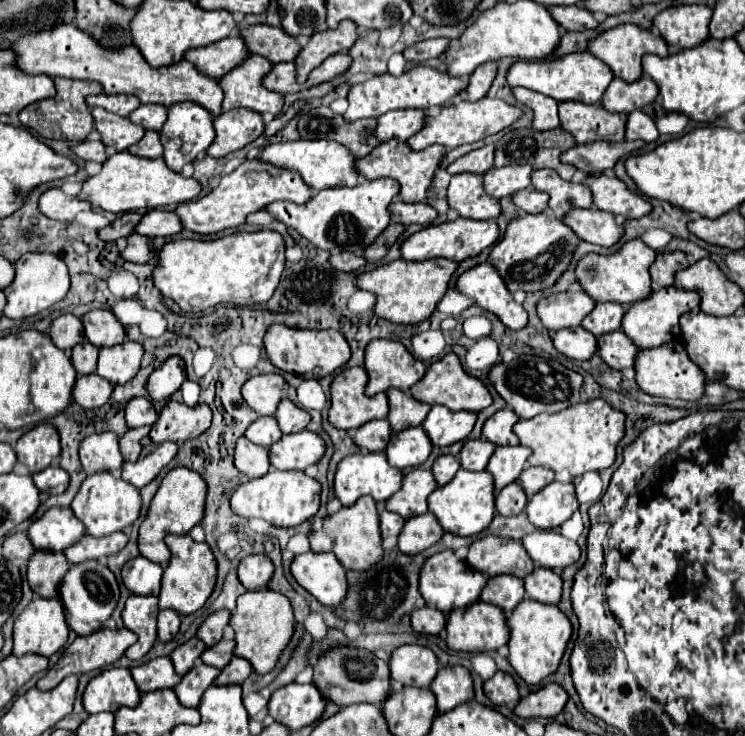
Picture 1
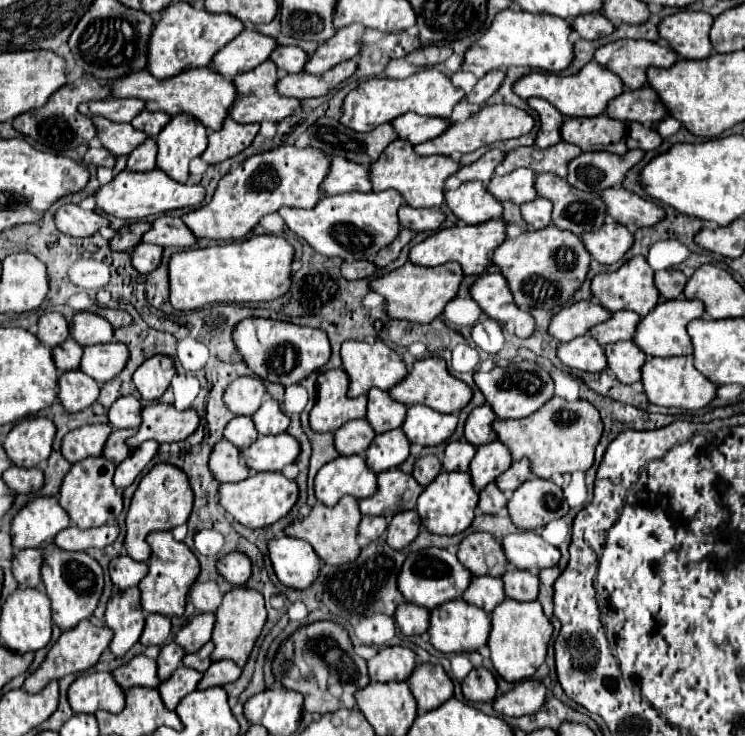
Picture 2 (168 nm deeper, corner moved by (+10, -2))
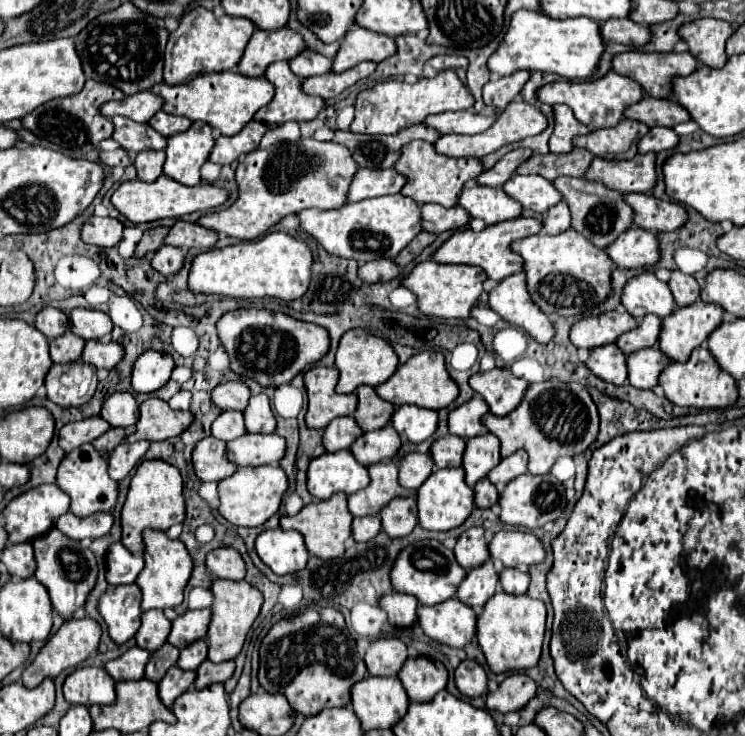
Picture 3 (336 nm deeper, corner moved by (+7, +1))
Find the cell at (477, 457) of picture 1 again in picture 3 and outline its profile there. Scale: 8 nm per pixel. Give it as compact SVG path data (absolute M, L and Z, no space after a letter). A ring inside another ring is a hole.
M449 434L449 436L437 438L433 442L429 454L437 468L459 468L463 450L465 450L465 442L459 436Z

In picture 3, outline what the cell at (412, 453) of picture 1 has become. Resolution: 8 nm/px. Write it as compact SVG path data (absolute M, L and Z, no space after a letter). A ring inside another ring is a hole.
M391 426L365 432L361 434L353 444L351 444L351 454L355 460L359 460L363 466L381 462L381 460L391 460L401 446L401 438Z

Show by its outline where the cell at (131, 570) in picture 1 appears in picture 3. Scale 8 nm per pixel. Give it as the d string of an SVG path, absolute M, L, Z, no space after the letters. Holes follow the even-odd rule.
M113 542L107 550L107 582L109 584L131 584L143 570L143 556L131 554L121 542Z

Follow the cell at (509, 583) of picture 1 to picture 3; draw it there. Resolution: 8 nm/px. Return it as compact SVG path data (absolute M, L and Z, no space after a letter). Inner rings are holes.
M487 560L483 566L471 568L467 572L461 586L457 588L457 598L475 610L481 610L485 602L495 594L497 582L499 582L499 576L493 568L493 562Z

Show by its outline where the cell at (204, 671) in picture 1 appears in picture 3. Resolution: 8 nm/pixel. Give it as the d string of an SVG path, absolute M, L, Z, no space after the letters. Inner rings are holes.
M171 666L165 674L165 678L159 682L159 698L165 706L171 706L177 696L187 692L195 682L195 672L181 670L179 666Z

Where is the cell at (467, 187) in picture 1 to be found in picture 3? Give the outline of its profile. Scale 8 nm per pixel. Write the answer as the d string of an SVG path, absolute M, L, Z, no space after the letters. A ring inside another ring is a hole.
M473 186L465 188L459 196L459 204L473 216L481 218L487 226L515 220L521 216L523 206L509 198L503 188L489 188L489 186Z

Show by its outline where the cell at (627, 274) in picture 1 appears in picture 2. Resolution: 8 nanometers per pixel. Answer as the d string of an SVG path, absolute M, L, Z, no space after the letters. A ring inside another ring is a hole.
M632 257L618 271L594 275L594 279L590 283L590 291L592 291L592 297L598 299L604 309L608 309L608 311L628 309L628 311L638 313L640 317L648 315L660 299L658 289L654 287L654 269L646 263L644 257Z

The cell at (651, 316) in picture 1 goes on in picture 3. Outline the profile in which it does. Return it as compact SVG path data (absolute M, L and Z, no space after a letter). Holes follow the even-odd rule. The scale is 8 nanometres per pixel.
M701 300L687 308L675 308L675 312L663 320L659 336L661 352L677 362L689 360L689 354L707 342L711 332L721 326L723 316L725 310L721 310L721 306Z

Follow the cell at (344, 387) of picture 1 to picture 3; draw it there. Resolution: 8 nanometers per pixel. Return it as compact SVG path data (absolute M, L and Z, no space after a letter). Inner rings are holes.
M315 366L305 372L303 382L309 396L305 422L309 428L323 430L337 416L351 416L357 406L355 394L337 394L335 384L339 374L335 368Z

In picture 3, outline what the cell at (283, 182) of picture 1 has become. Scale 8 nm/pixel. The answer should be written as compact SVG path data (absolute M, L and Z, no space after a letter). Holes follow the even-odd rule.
M299 138L297 142L279 142L269 148L257 148L239 162L237 184L239 200L225 210L205 214L199 224L239 240L255 240L289 214L305 208L335 210L347 202L349 182L359 166L345 146L335 142L319 142L315 138Z

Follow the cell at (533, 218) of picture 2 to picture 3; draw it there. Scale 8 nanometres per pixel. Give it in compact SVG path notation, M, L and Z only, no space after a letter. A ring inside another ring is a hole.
M561 200L557 206L549 210L543 222L543 228L547 230L547 234L561 234L571 228L571 214L569 214L569 206L565 200Z

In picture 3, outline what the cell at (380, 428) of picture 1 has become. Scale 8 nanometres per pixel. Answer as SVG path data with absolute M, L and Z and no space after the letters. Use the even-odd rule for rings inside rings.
M341 416L329 422L329 426L323 430L323 446L327 452L337 452L343 448L349 448L355 438L361 436L361 430L353 416Z

